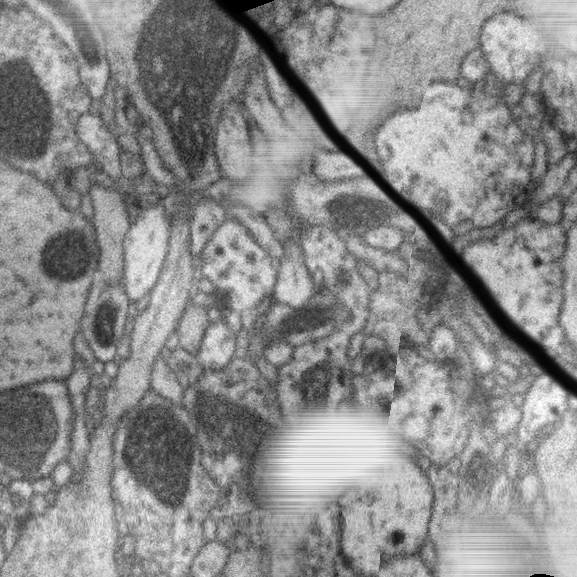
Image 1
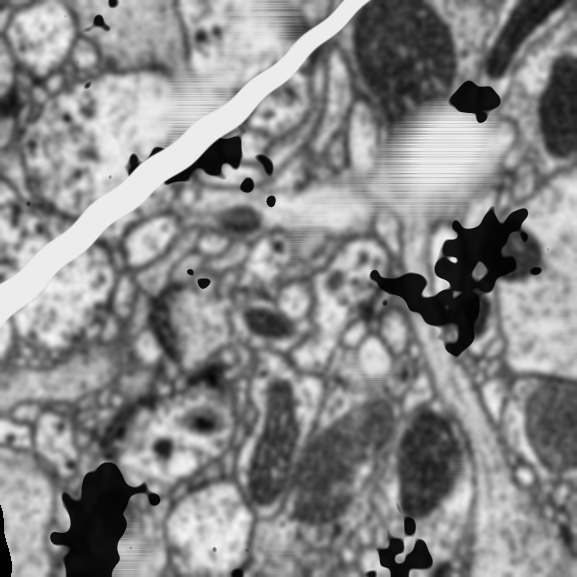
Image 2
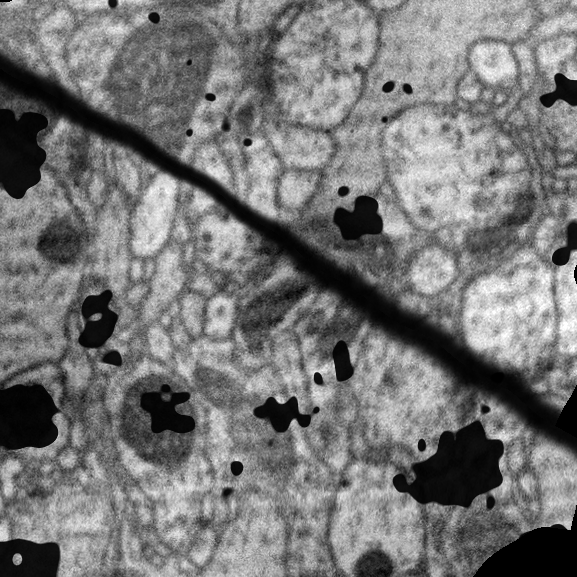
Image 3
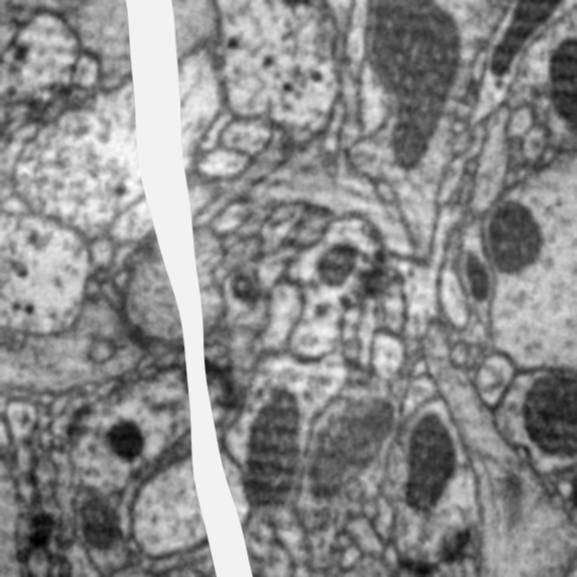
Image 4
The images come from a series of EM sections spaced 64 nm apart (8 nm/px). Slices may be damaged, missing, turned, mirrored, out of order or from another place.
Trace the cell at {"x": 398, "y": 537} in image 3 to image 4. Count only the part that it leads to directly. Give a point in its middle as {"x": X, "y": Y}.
{"x": 175, "y": 511}

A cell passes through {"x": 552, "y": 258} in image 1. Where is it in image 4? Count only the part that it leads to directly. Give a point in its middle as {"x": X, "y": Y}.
{"x": 28, "y": 271}

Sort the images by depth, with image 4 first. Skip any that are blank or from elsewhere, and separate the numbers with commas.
4, 2, 1, 3

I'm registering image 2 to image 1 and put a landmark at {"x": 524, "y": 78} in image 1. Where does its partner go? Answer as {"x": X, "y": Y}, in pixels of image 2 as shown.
{"x": 34, "y": 67}

